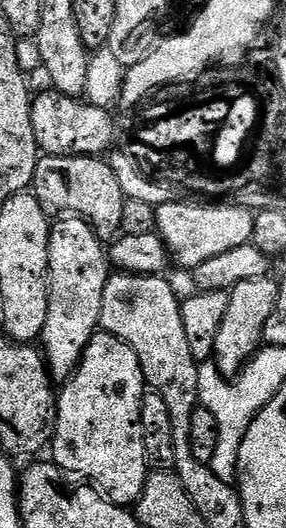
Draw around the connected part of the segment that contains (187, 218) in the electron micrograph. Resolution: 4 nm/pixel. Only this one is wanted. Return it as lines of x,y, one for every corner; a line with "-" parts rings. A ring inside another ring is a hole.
174,199
165,205
156,206
155,232
160,234
168,248
171,260
185,271
197,269
206,259
222,255
234,247
249,244
254,231
254,213
248,209
227,203
227,205
195,205
192,201

